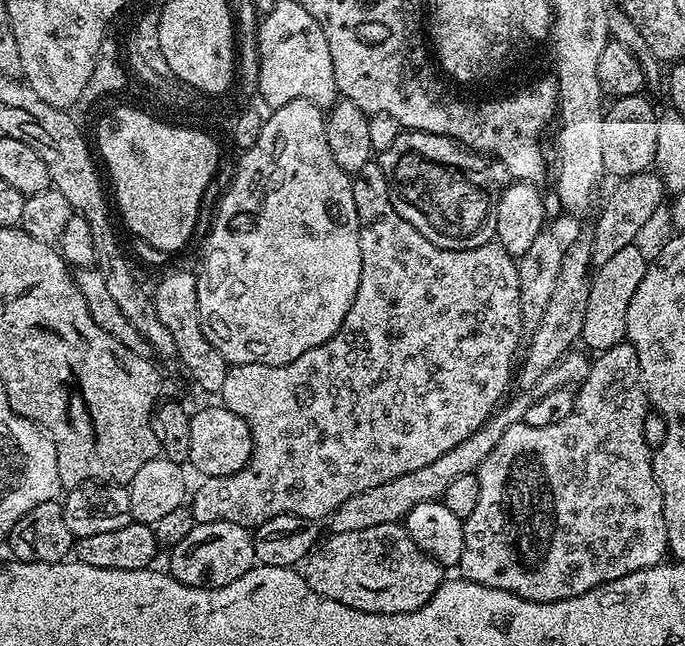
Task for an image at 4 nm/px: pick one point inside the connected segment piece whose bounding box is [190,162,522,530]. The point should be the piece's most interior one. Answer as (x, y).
(422, 359)

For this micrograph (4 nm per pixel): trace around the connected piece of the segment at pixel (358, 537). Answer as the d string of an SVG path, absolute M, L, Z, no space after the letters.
M403 523L331 533L328 538L309 552L302 575L310 590L322 598L342 602L342 606L382 614L413 612L428 602L446 579L445 569L414 546Z

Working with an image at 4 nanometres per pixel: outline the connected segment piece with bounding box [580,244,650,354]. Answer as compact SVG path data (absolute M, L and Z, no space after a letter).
M630 244L593 271L590 298L586 298L586 318L582 322L580 335L585 349L593 348L592 352L599 354L610 350L610 346L625 343L628 334L626 310L630 310L630 298L634 298L634 290L638 290L638 282L642 282L649 263L646 258L642 258L641 251Z

